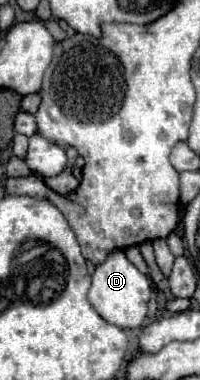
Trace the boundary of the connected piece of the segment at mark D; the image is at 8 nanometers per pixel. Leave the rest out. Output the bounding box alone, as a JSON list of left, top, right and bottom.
[89,250,151,328]

